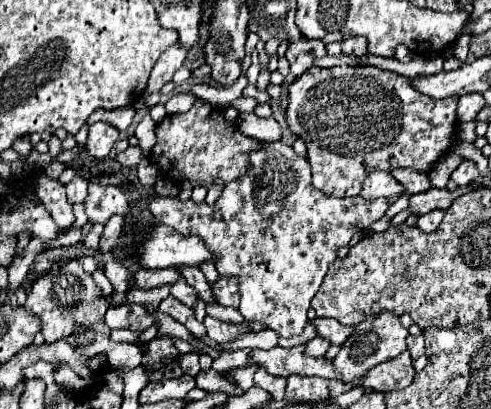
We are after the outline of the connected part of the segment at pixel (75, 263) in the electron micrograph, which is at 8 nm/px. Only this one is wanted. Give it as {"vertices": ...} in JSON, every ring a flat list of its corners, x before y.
{"vertices":[[68,259,58,273,38,277,26,295,24,309,40,317,44,343,66,339,72,347,78,347,78,353,82,355,98,355,106,349,112,349,110,329,104,323,108,303,106,299,102,299,100,307,100,287,92,281,90,273,82,269,82,263,78,259]]}

